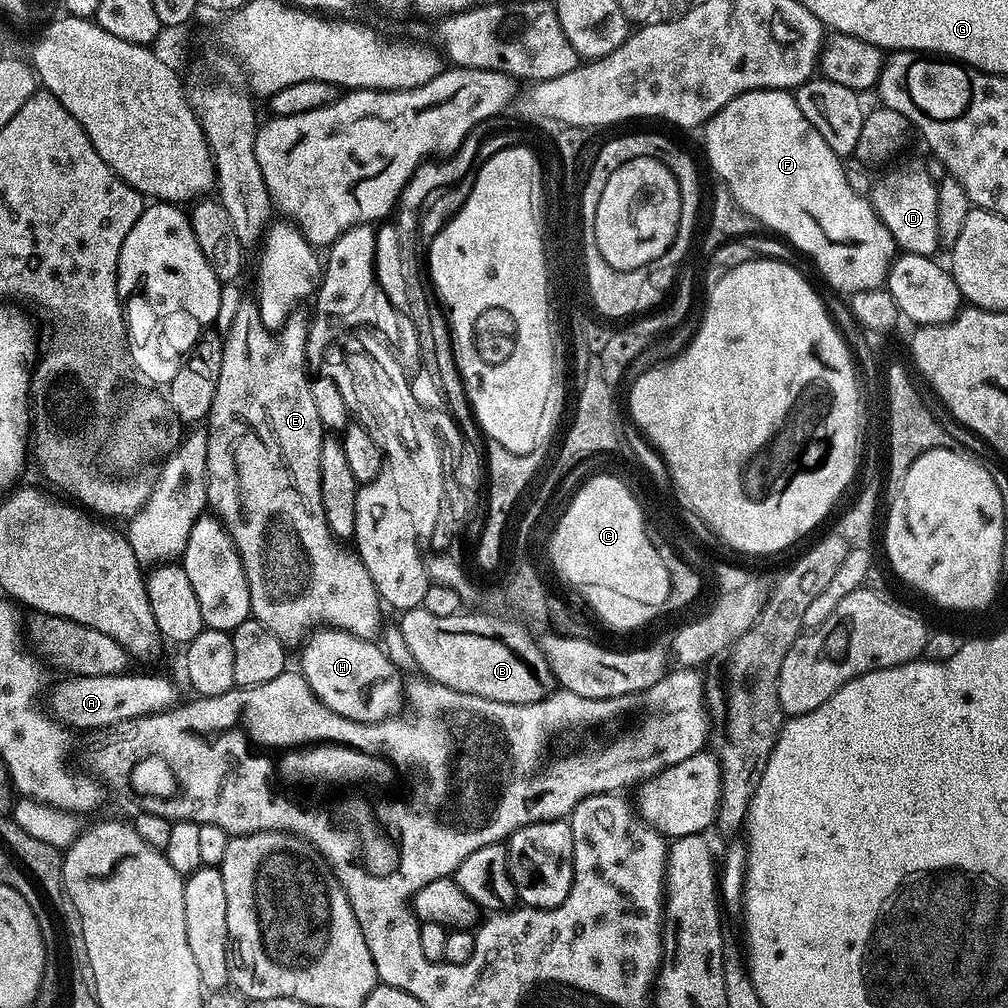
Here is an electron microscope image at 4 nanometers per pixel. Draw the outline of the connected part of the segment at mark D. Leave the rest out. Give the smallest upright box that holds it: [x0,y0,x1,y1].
[870,170,941,256]

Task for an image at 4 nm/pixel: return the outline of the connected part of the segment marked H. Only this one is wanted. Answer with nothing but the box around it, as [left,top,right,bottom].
[299,626,406,724]

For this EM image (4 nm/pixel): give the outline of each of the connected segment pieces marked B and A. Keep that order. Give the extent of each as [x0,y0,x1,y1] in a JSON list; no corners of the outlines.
[[398,606,557,704],[51,675,177,730]]

